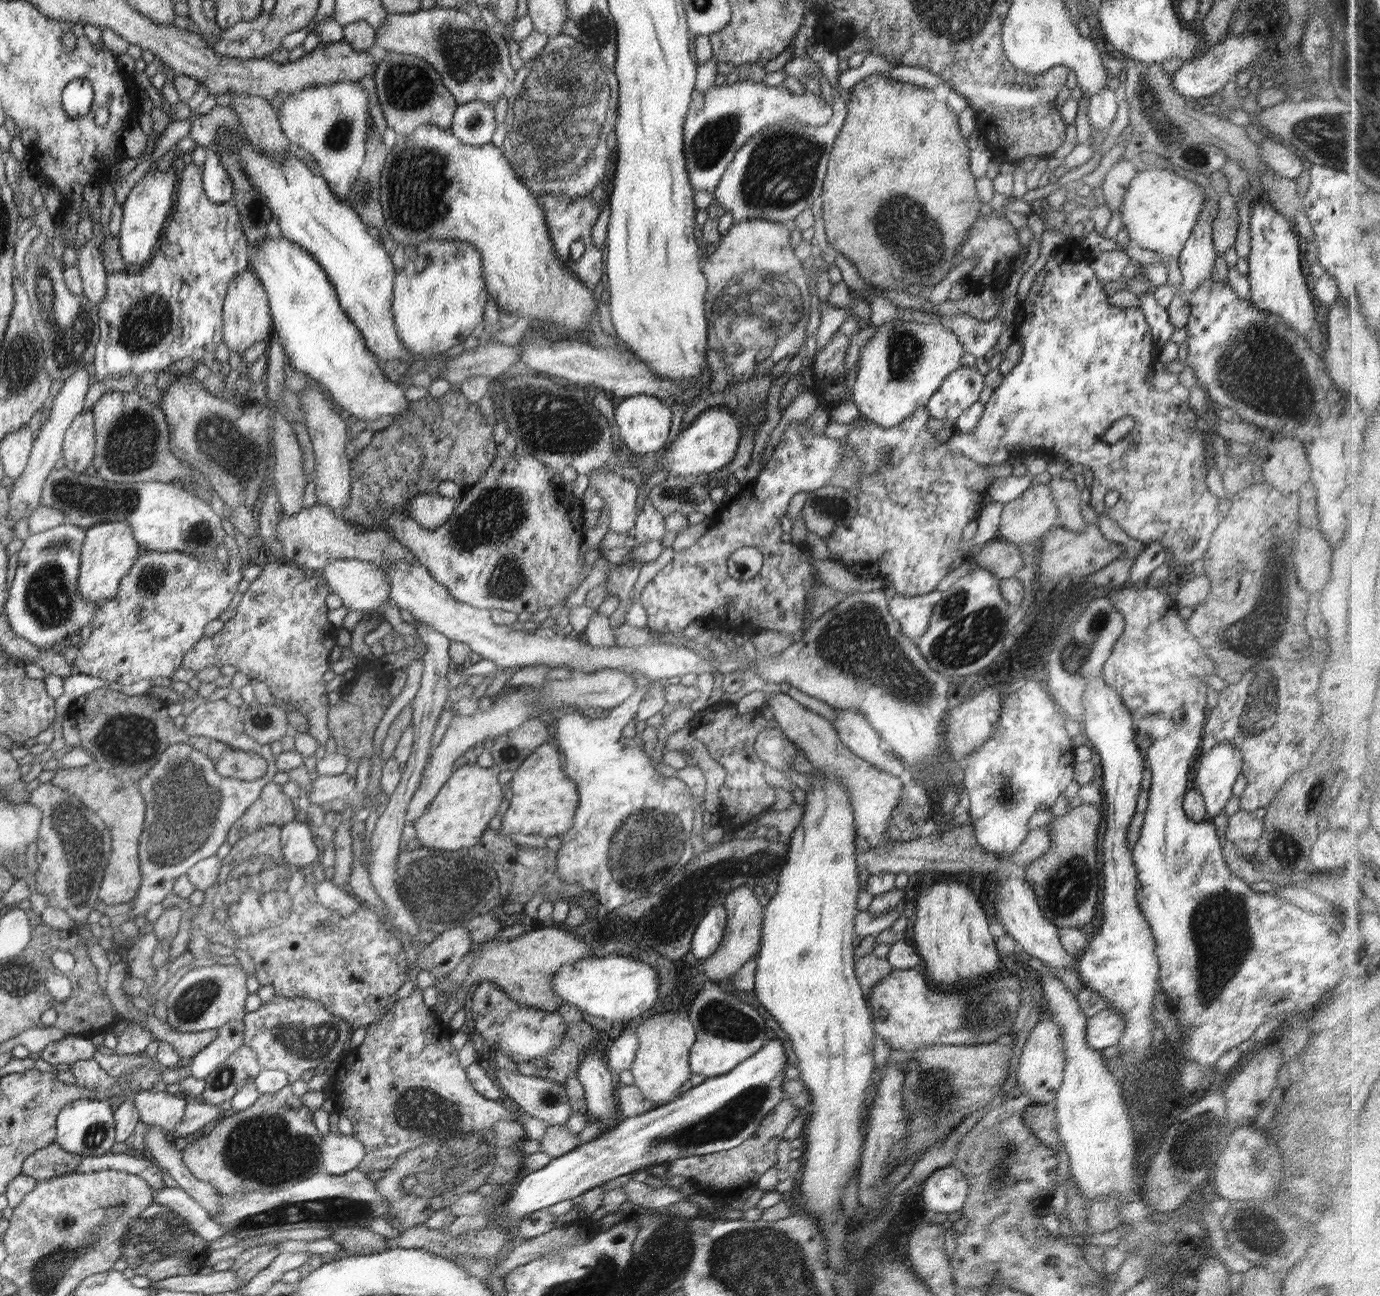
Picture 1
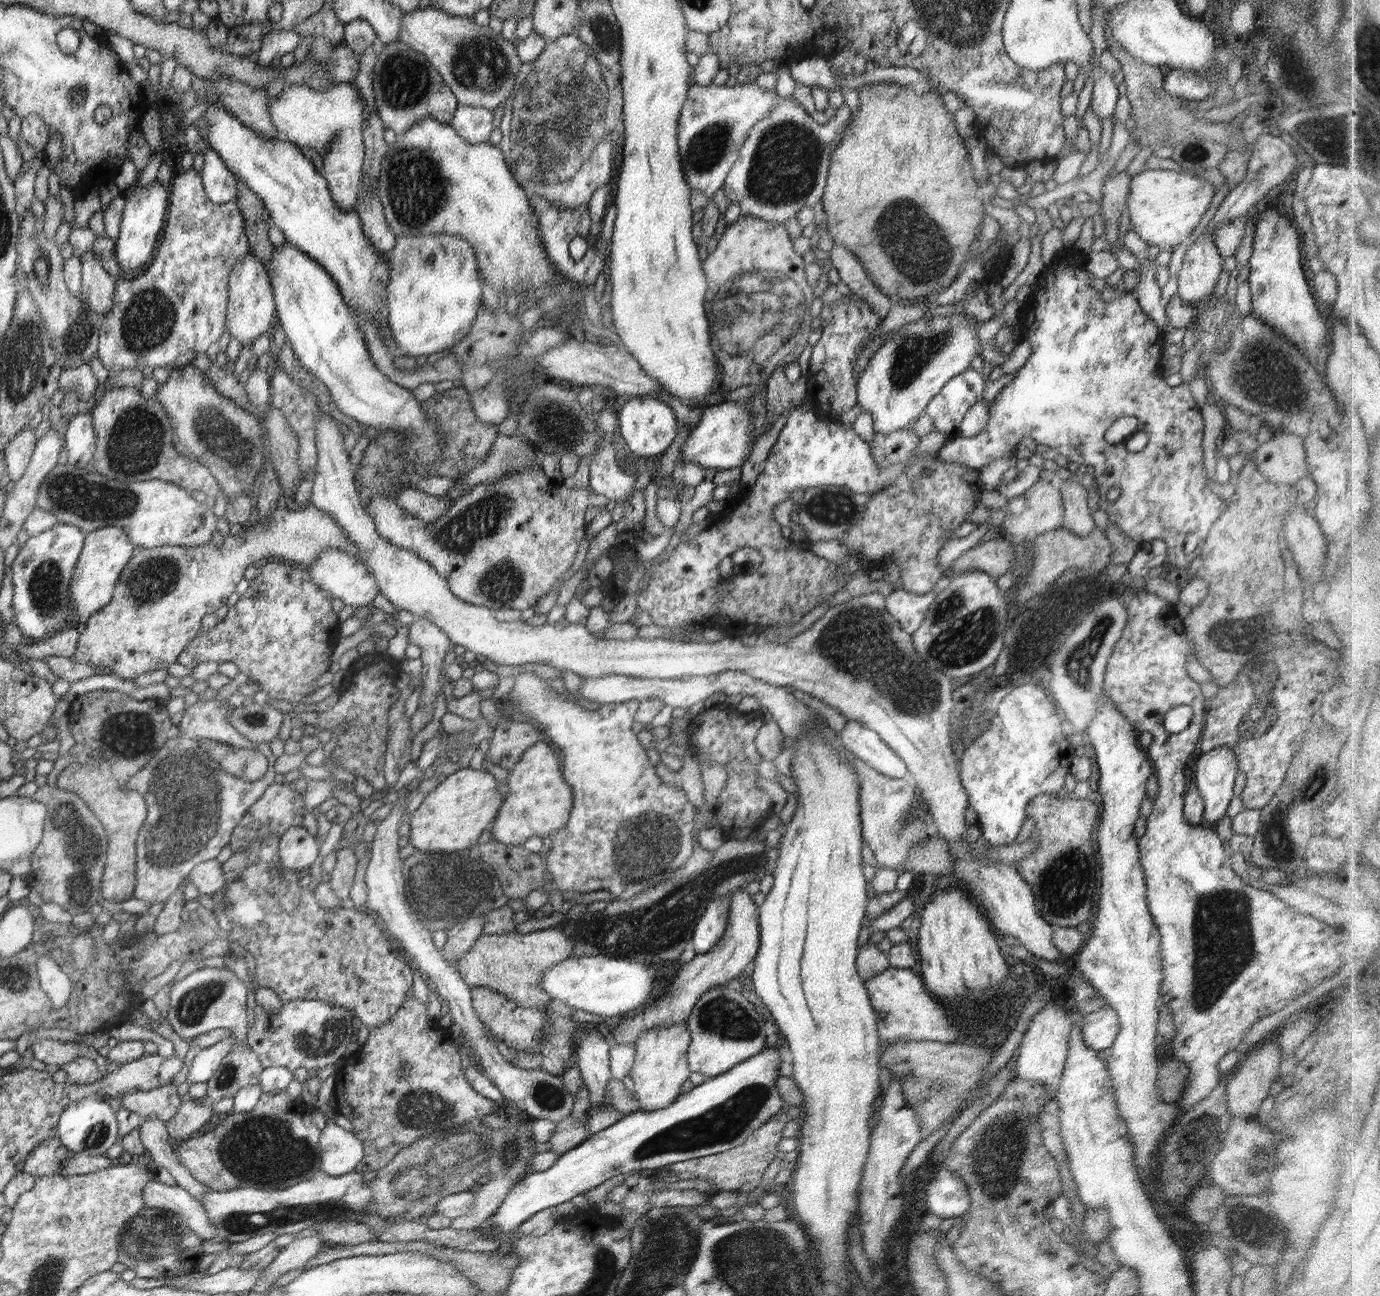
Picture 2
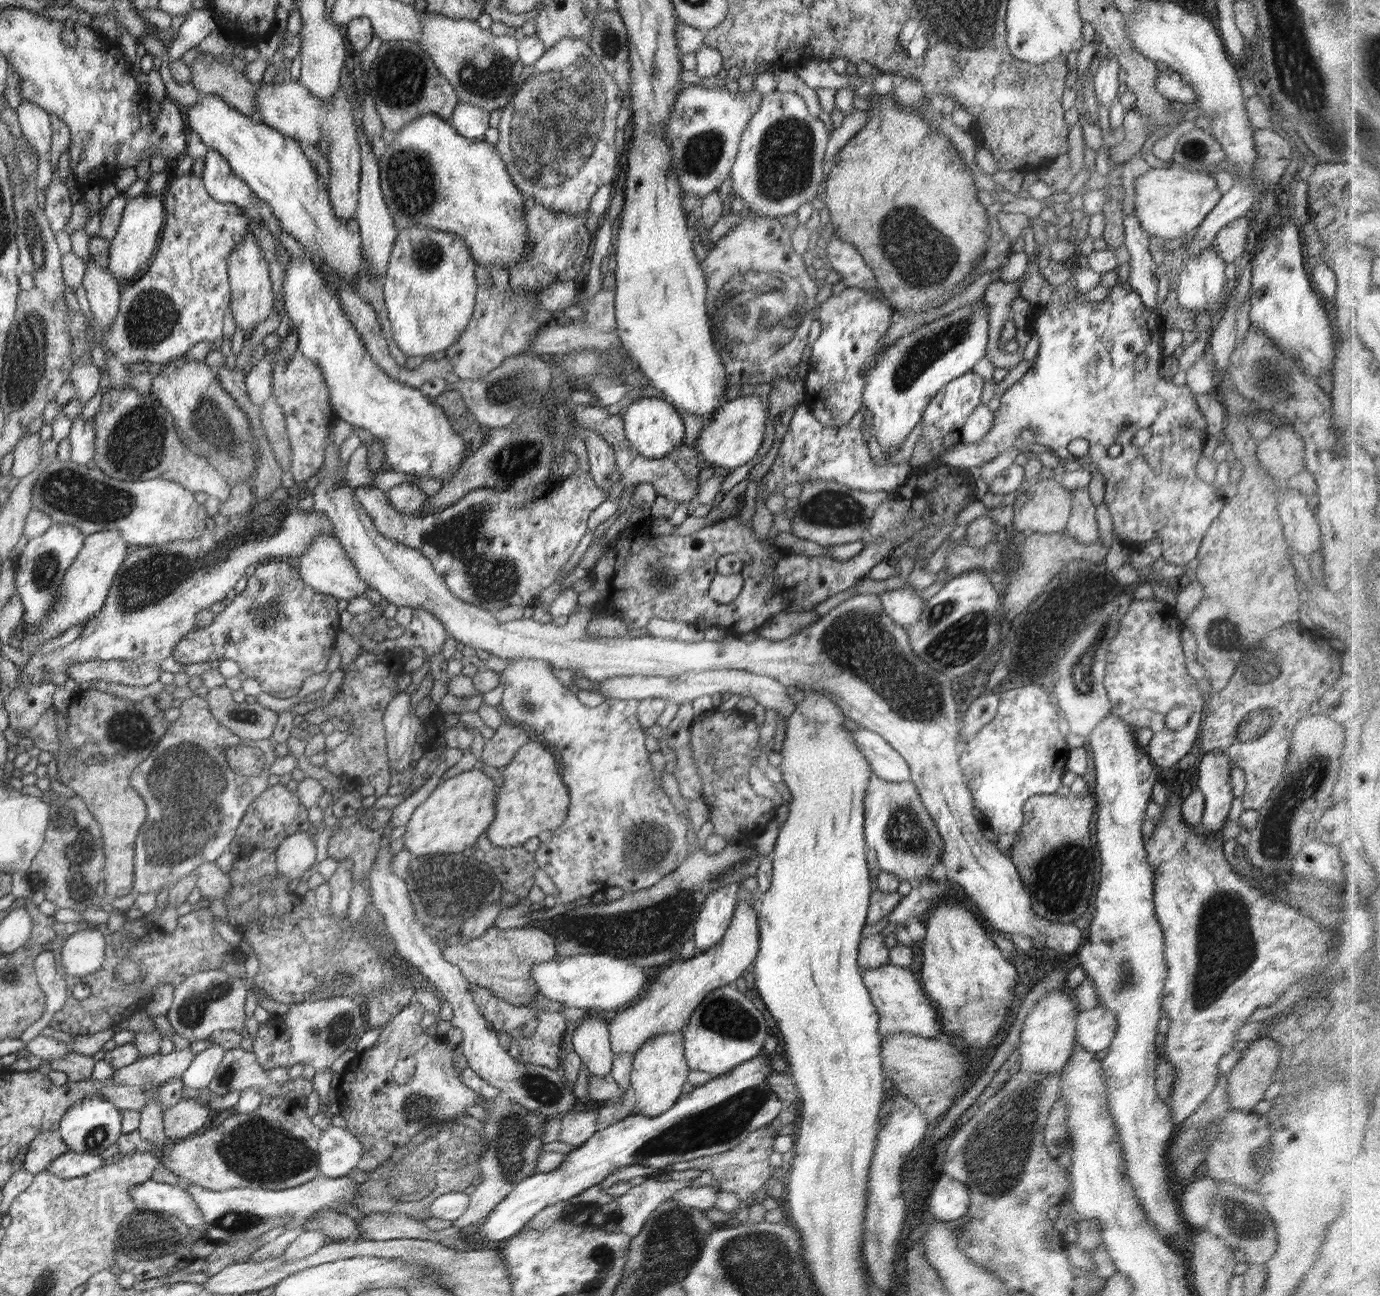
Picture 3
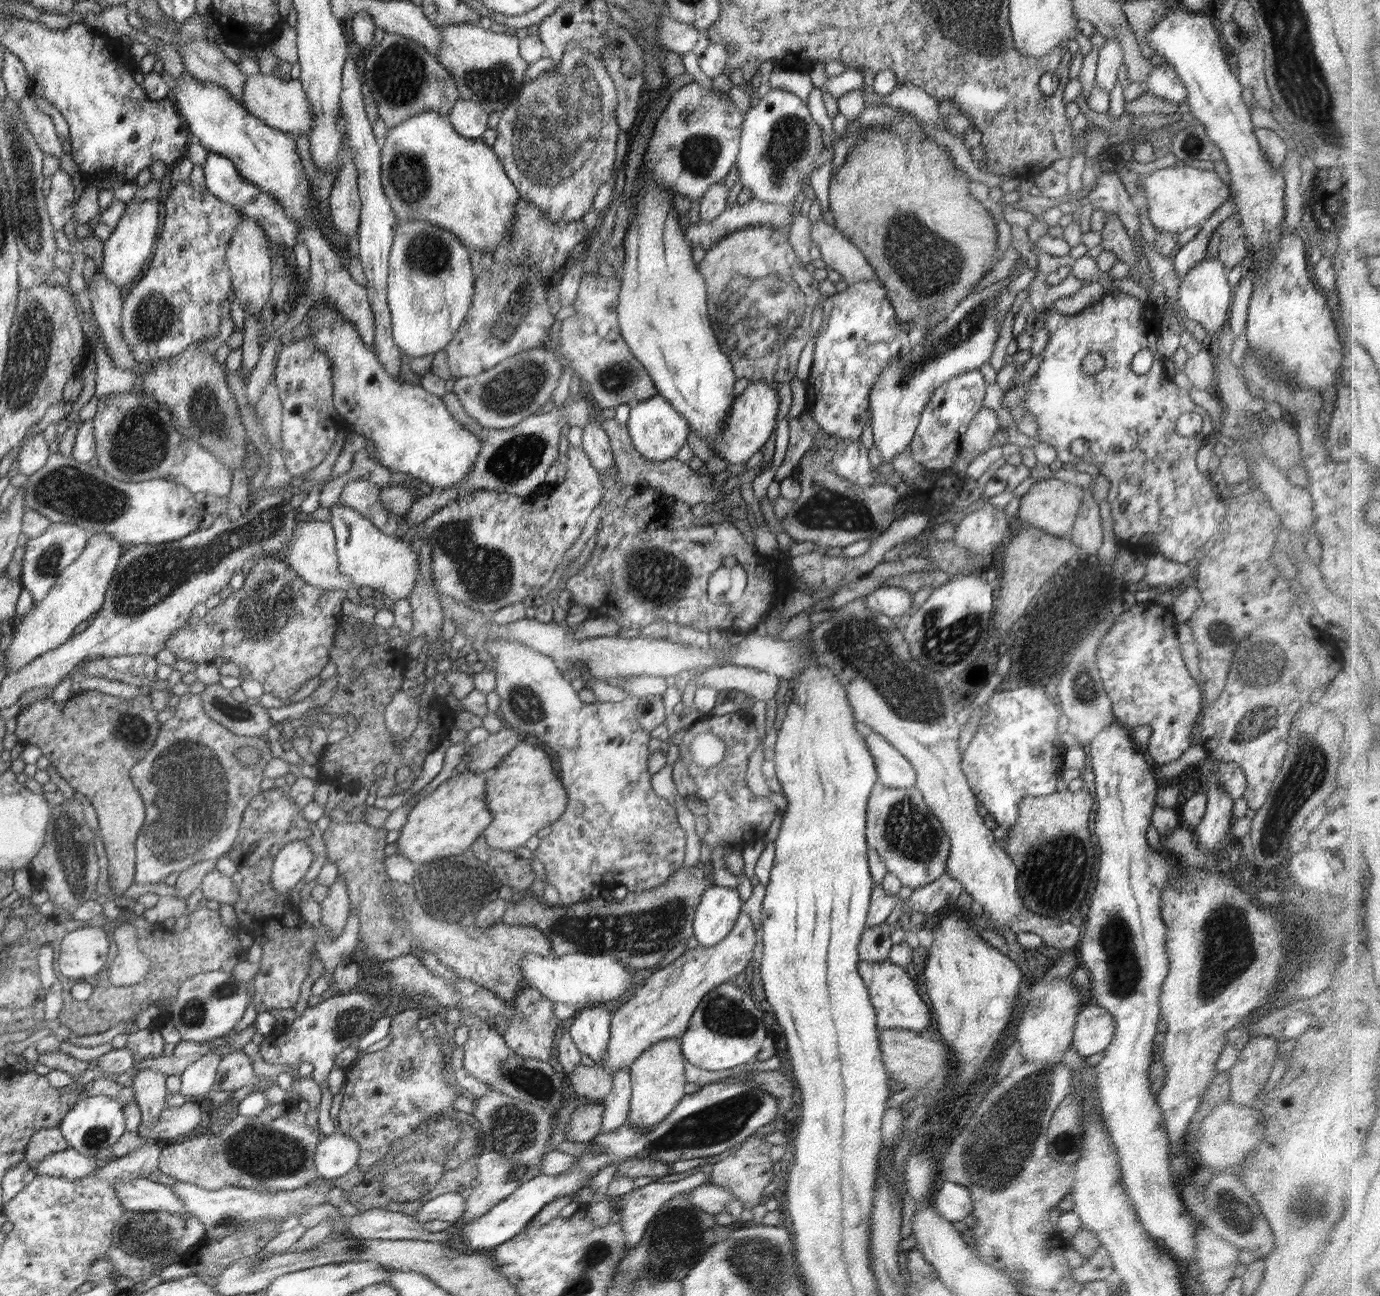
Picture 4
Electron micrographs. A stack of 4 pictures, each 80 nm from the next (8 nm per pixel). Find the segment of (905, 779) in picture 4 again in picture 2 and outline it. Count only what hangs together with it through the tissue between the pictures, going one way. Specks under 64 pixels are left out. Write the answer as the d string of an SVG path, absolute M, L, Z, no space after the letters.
M848 719L844 729L838 733L838 737L847 751L880 774L903 779L909 772L907 764L895 752L890 751L880 735L858 721Z

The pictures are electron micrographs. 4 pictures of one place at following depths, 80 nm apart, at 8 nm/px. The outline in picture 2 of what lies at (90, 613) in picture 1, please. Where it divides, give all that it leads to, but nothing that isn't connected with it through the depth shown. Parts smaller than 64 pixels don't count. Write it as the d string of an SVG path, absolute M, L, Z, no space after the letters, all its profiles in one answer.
M64 523L55 524L50 530L30 537L22 546L20 553L11 564L14 594L12 599L13 623L23 632L23 636L31 642L38 643L62 632L69 627L78 626L76 614L71 604L71 578L75 573L75 566L79 562L80 553L86 544L87 532L80 527Z

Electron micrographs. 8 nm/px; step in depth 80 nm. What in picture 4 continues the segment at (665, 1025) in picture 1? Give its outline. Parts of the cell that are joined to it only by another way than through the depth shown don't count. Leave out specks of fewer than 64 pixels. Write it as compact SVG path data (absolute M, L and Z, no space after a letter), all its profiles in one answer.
M677 1038L661 1040L645 1050L629 1068L632 1092L630 1110L627 1123L647 1131L651 1126L657 1125L678 1106L680 1099L685 1095L685 1056L682 1054L681 1042Z

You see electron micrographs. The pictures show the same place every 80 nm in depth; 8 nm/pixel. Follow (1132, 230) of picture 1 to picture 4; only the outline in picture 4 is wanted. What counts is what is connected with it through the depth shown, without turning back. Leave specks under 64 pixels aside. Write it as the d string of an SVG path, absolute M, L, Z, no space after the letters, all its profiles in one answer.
M1189 164L1158 169L1140 179L1147 202L1148 220L1155 230L1170 234L1179 234L1186 228L1198 226L1214 214L1231 194L1228 185L1214 171L1192 168Z

